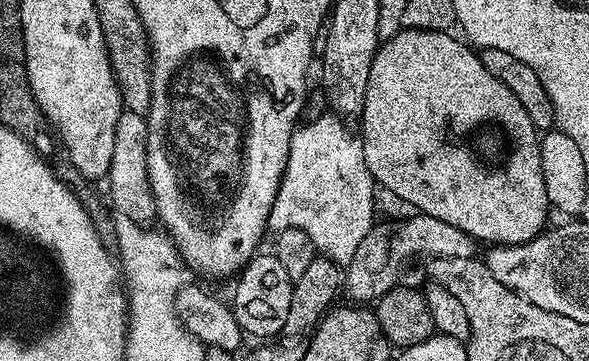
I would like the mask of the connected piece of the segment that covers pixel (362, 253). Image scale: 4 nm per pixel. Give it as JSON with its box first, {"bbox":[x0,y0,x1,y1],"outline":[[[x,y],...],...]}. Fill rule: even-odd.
{"bbox":[343,212,479,303],"outline":[[[414,212],[409,216],[413,217],[407,218],[406,221],[389,221],[386,225],[374,224],[367,239],[363,239],[363,243],[359,243],[359,251],[355,251],[355,255],[347,262],[347,268],[343,273],[343,289],[346,294],[349,292],[348,300],[350,302],[375,303],[384,293],[394,289],[399,281],[397,272],[400,271],[401,265],[407,264],[412,257],[467,259],[478,256],[479,243],[471,235],[467,235],[467,231],[459,231],[459,227],[451,227],[451,223],[443,223],[443,219],[435,219],[435,215]]]}

